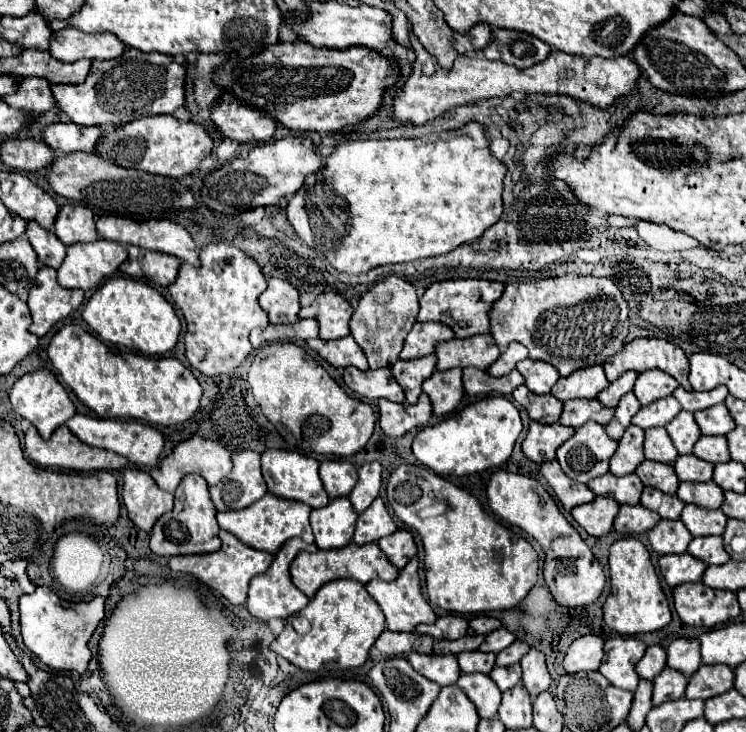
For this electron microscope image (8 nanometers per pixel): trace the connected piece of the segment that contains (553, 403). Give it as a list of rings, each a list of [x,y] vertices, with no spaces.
[[[520,385],[512,395],[528,411],[532,421],[556,423],[562,413],[562,401],[554,399],[554,395],[536,395],[528,391],[524,385]]]

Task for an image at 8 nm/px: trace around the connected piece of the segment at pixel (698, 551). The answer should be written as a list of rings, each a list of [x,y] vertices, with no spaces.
[[[694,537],[688,545],[688,553],[706,565],[722,565],[730,561],[720,537]]]

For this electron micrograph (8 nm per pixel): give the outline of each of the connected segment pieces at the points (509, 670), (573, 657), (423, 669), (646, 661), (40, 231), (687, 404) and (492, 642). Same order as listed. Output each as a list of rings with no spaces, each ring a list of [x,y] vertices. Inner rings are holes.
[[[518,663],[510,665],[510,667],[494,667],[494,671],[490,671],[490,677],[498,685],[500,691],[506,691],[506,689],[510,689],[510,687],[520,683],[522,671],[520,671]]]
[[[582,635],[576,639],[564,657],[564,671],[578,673],[578,671],[596,671],[602,661],[602,637],[598,635]]]
[[[412,651],[408,655],[408,661],[414,671],[432,679],[438,685],[454,685],[462,673],[454,655],[424,655]]]
[[[652,645],[646,649],[644,657],[636,665],[636,673],[642,679],[654,679],[666,667],[666,651],[660,645]]]
[[[28,221],[28,225],[26,225],[26,235],[28,235],[30,245],[32,245],[34,251],[38,253],[40,263],[58,269],[60,263],[64,261],[66,247],[64,247],[64,243],[54,235],[54,231],[48,231],[48,229],[40,227],[40,225],[34,223],[34,221]]]
[[[722,385],[716,387],[716,389],[712,389],[712,391],[704,391],[704,393],[686,391],[686,389],[678,387],[672,395],[678,399],[678,403],[682,405],[682,409],[686,409],[686,411],[690,411],[690,413],[696,413],[696,411],[700,411],[700,409],[708,409],[708,407],[712,407],[712,405],[724,403],[728,391],[726,391],[726,387],[722,387]]]
[[[500,627],[500,629],[496,629],[494,633],[490,633],[490,635],[486,635],[486,639],[484,639],[484,643],[480,645],[480,649],[482,651],[492,651],[492,653],[500,653],[502,649],[506,649],[512,641],[514,641],[516,637],[508,631],[508,629],[504,629],[504,627]]]

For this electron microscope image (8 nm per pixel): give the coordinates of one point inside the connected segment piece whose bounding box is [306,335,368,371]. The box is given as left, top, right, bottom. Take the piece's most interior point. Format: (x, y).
(344, 352)

